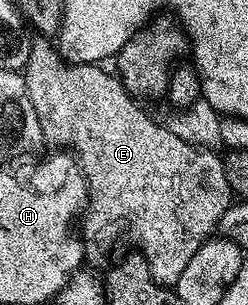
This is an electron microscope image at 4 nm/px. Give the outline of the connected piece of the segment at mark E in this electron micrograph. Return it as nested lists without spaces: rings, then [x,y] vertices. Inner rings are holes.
[[[38,39],[30,46],[24,70],[26,94],[28,99],[32,99],[36,119],[40,119],[43,138],[47,142],[67,145],[78,156],[79,166],[90,165],[84,169],[90,210],[82,221],[81,240],[86,243],[94,241],[95,251],[102,253],[125,235],[129,225],[134,229],[139,247],[150,256],[149,276],[159,286],[173,286],[180,279],[180,271],[188,267],[188,259],[192,259],[200,242],[217,230],[218,221],[232,204],[232,194],[219,156],[188,144],[166,129],[165,124],[157,125],[133,101],[135,98],[119,78],[113,72],[105,73],[101,64],[67,61],[58,52],[56,67],[46,69],[46,48],[49,45],[49,40]]]

